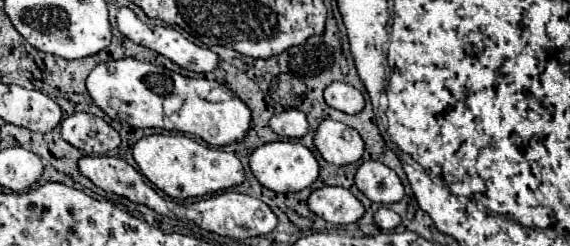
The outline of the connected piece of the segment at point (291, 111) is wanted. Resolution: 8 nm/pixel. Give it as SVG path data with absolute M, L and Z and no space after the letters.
M288 108L280 114L274 114L270 120L270 128L278 134L278 136L288 136L288 138L302 138L308 132L308 120L306 114L296 110L296 108Z

